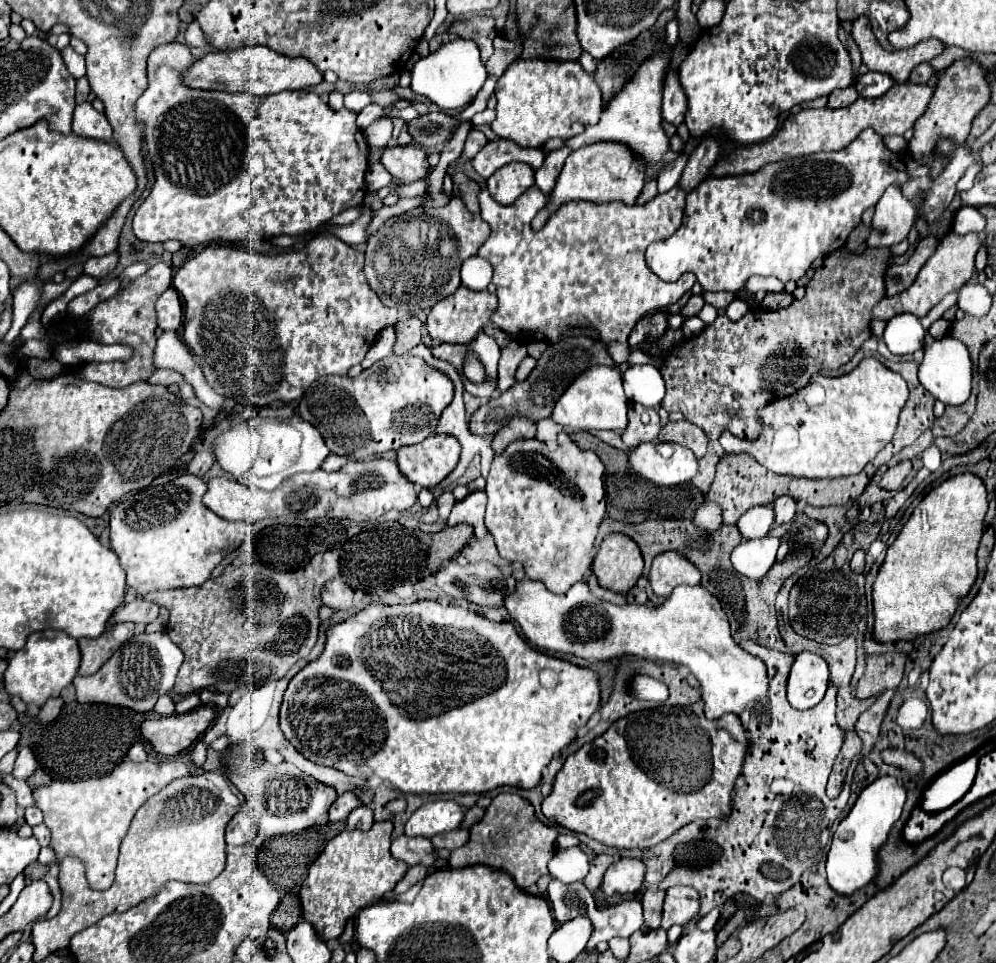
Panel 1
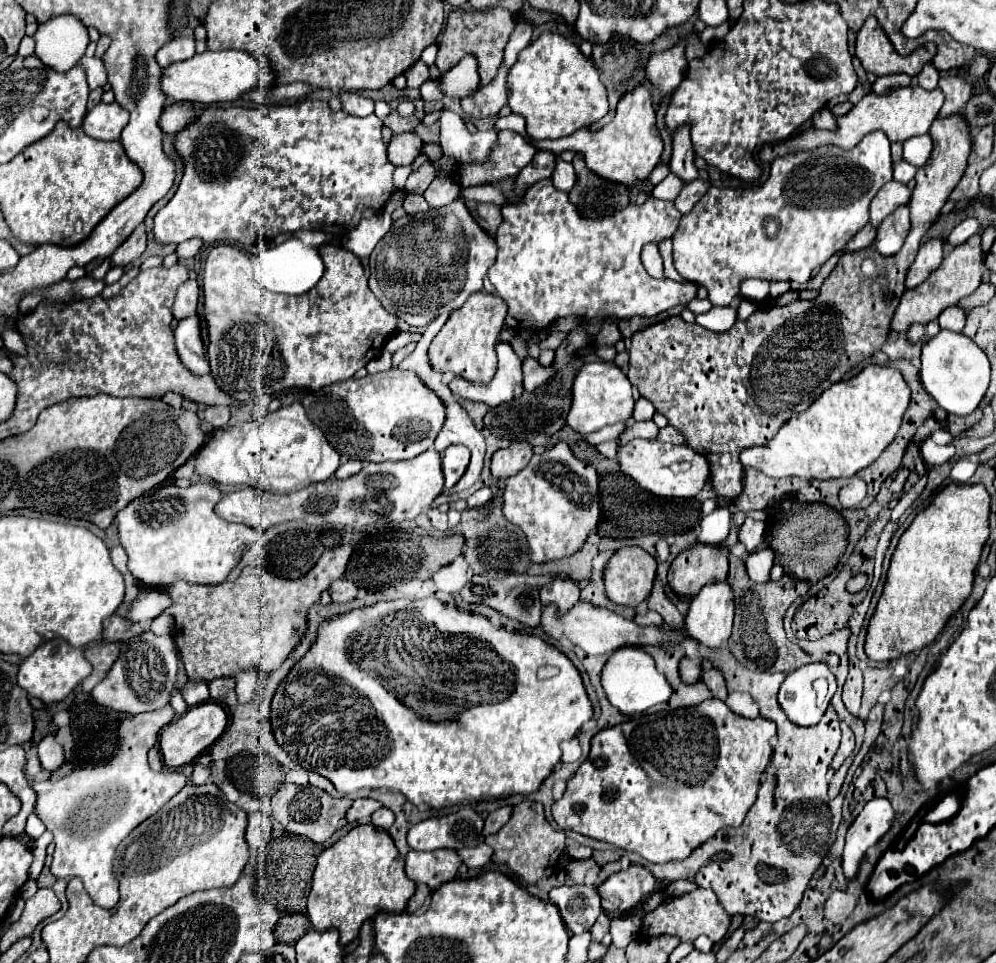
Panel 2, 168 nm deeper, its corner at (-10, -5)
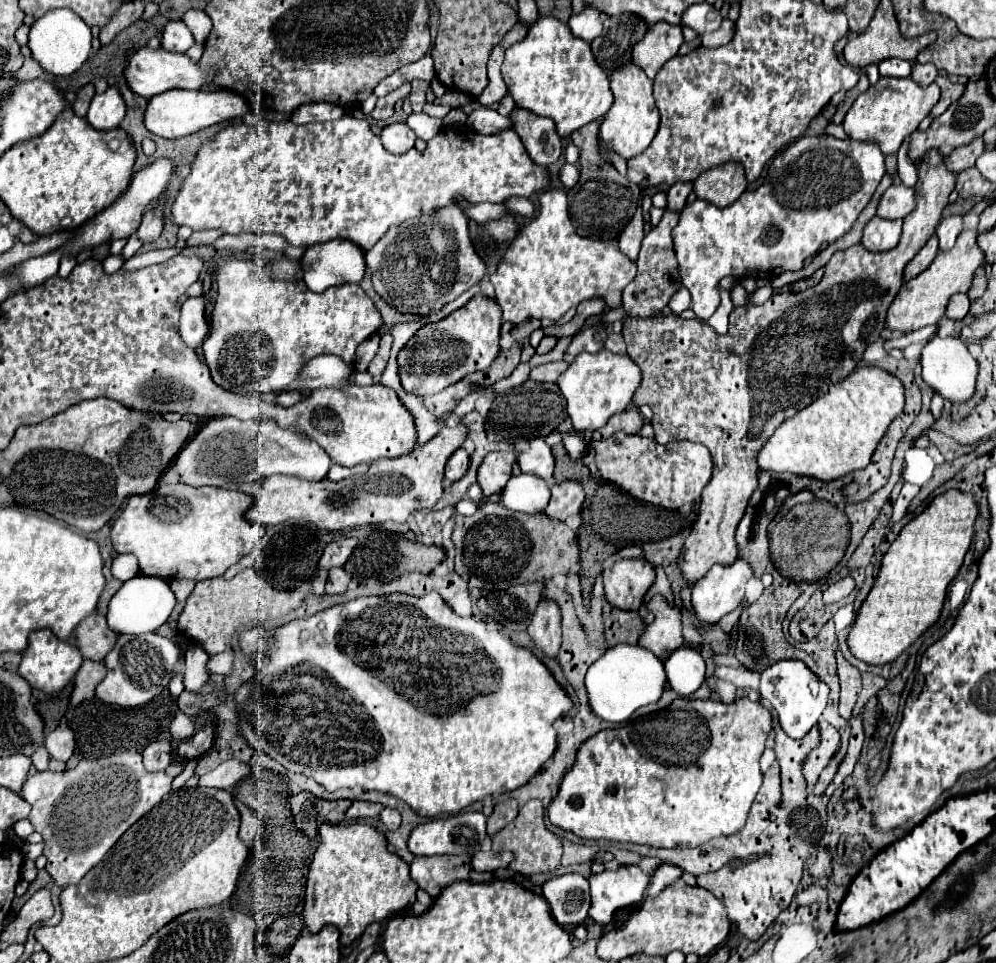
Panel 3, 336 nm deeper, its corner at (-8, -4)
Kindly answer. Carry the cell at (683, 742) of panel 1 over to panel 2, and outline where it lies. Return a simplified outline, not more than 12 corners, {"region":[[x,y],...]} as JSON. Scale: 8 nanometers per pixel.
{"region":[[721,700],[597,732],[561,830],[649,862],[741,826],[775,724]]}

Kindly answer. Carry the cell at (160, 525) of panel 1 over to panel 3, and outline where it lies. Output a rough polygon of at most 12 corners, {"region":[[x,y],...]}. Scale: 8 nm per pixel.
{"region":[[159,485],[111,529],[139,571],[203,581],[265,527],[241,491]]}

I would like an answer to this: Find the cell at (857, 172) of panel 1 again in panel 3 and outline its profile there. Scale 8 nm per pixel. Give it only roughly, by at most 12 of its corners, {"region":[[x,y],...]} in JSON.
{"region":[[799,137],[729,207],[687,205],[681,283],[797,271],[847,233],[885,157]]}

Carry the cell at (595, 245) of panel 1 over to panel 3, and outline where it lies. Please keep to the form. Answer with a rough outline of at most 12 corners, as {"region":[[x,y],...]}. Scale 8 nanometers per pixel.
{"region":[[547,189],[491,283],[503,319],[619,307],[637,265]]}

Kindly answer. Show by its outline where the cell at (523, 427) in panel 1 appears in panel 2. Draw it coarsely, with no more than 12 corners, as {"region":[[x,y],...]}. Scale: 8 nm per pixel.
{"region":[[511,442],[491,458],[491,474],[505,480],[527,466],[529,442]]}

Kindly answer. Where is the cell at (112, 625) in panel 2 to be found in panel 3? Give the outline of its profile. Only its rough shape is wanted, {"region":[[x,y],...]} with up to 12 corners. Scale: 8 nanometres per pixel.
{"region":[[99,613],[75,629],[77,647],[89,661],[101,661],[117,633]]}

